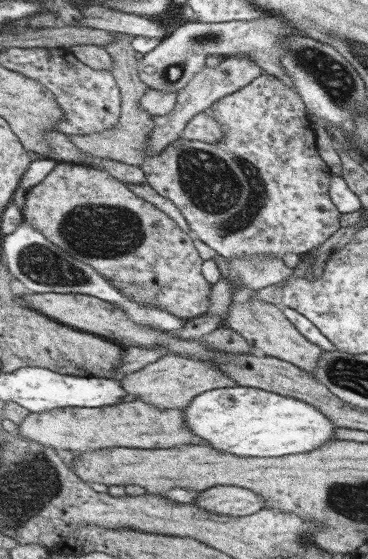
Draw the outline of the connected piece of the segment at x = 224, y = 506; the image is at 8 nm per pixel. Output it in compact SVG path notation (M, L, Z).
M217 485L201 491L195 505L219 515L247 517L259 513L265 507L265 499L263 495L255 495L255 491L249 491L245 487Z

